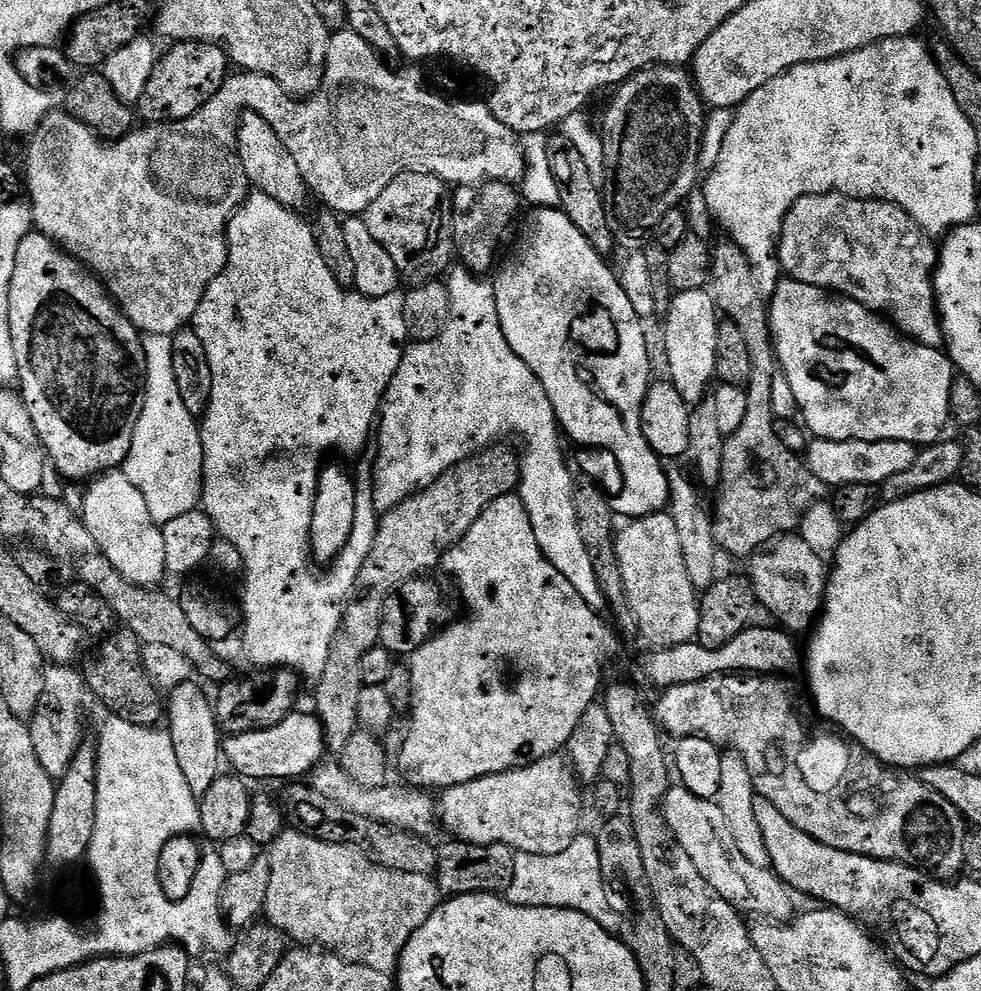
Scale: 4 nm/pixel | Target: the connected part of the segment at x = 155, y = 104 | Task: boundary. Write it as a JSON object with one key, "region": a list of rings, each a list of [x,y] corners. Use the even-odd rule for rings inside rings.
{"region":[[[178,42],[172,48],[168,54],[161,55],[150,82],[146,82],[146,94],[138,102],[139,119],[148,124],[171,124],[174,120],[190,118],[218,94],[230,75],[230,56],[221,45]]]}

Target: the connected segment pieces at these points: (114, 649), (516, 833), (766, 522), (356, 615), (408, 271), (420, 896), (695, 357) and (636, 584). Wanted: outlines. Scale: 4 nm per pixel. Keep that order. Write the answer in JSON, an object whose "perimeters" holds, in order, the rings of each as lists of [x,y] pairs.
{"perimeters":[[[[113,631],[100,648],[100,656],[83,669],[85,685],[105,704],[111,715],[120,716],[135,724],[159,725],[166,716],[166,700],[162,689],[144,668],[142,645],[133,632]]],[[[557,754],[555,756],[547,756],[541,760],[536,760],[533,764],[525,764],[509,768],[506,772],[499,772],[493,776],[483,776],[477,780],[471,780],[465,784],[459,784],[453,788],[443,789],[442,795],[439,797],[438,804],[442,809],[442,816],[448,819],[448,824],[457,832],[461,841],[469,844],[509,844],[510,847],[515,848],[517,853],[527,854],[530,856],[545,856],[546,854],[562,854],[562,850],[566,850],[566,846],[570,846],[582,834],[580,828],[580,819],[584,816],[584,796],[580,793],[582,787],[581,781],[578,779],[576,772],[571,763],[563,755]]],[[[716,244],[714,248],[714,296],[719,307],[739,330],[746,340],[751,356],[751,378],[748,383],[748,408],[746,419],[733,436],[724,441],[724,467],[722,485],[724,489],[714,504],[714,527],[716,543],[732,556],[748,556],[752,558],[761,550],[767,549],[777,538],[795,533],[811,510],[813,504],[825,499],[826,485],[817,476],[813,476],[807,463],[797,453],[791,452],[783,444],[783,439],[776,433],[776,414],[773,412],[773,390],[778,378],[778,361],[771,338],[771,324],[768,323],[769,301],[767,293],[762,290],[763,279],[752,267],[748,256],[737,244]]],[[[504,446],[486,448],[483,452],[469,456],[462,463],[455,464],[449,472],[439,476],[429,488],[416,492],[415,495],[403,500],[398,507],[379,517],[381,520],[376,528],[376,541],[372,544],[372,560],[371,556],[365,559],[364,568],[360,571],[358,584],[362,591],[344,611],[344,621],[340,624],[340,630],[336,635],[334,655],[330,658],[323,679],[318,682],[317,688],[320,689],[316,692],[315,711],[320,717],[320,723],[324,725],[326,742],[331,749],[332,747],[336,750],[344,749],[352,735],[361,727],[359,704],[362,702],[366,687],[362,664],[370,654],[370,650],[381,643],[380,631],[384,628],[384,607],[387,606],[388,599],[391,596],[393,599],[400,593],[406,582],[431,573],[428,571],[438,567],[440,559],[444,555],[447,557],[459,545],[460,539],[474,526],[474,522],[478,522],[478,518],[482,518],[482,514],[495,500],[511,496],[519,489],[521,457],[517,453],[515,456],[508,448],[500,447]]],[[[404,172],[398,178],[394,178],[394,182],[390,186],[386,186],[386,190],[382,190],[382,194],[379,198],[368,207],[368,211],[363,213],[362,219],[367,224],[368,229],[372,234],[378,237],[391,252],[397,266],[399,266],[401,273],[408,279],[410,278],[411,285],[419,286],[421,284],[428,284],[428,276],[436,274],[444,264],[453,263],[456,250],[456,231],[455,231],[455,213],[454,213],[454,200],[450,195],[449,185],[441,178],[441,176],[435,176],[432,172]]],[[[286,828],[272,845],[275,852],[272,853],[272,875],[266,887],[265,919],[299,945],[333,950],[355,964],[374,970],[389,968],[395,973],[413,935],[440,907],[444,898],[440,885],[432,876],[406,874],[383,867],[353,844],[330,843],[322,836],[298,830]]],[[[699,288],[689,292],[676,292],[673,297],[672,309],[668,312],[668,329],[664,332],[664,348],[668,351],[668,364],[672,367],[670,380],[676,385],[682,398],[689,405],[695,406],[709,395],[713,387],[712,380],[717,379],[716,355],[722,316],[711,291]]],[[[668,514],[641,516],[633,519],[629,524],[632,525],[622,529],[621,532],[619,529],[615,537],[614,559],[620,563],[621,578],[624,588],[628,591],[630,607],[636,613],[639,631],[641,633],[644,631],[656,646],[671,646],[695,641],[700,630],[701,597],[686,566],[686,554],[682,548],[678,526]]]]}

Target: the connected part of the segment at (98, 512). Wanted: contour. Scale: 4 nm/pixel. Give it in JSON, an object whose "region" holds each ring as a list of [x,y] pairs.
{"region":[[[123,470],[95,477],[87,488],[82,519],[94,534],[104,556],[110,558],[110,562],[130,583],[141,584],[143,588],[159,585],[159,580],[168,572],[166,542],[161,525],[156,523],[146,506],[142,490]]]}

